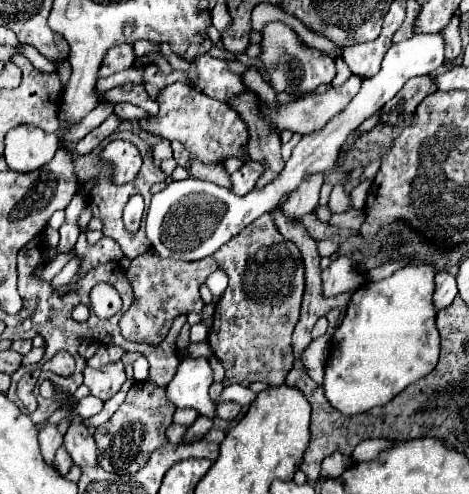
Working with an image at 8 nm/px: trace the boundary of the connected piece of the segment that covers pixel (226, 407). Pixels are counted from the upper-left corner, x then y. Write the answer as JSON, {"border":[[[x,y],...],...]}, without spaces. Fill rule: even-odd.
{"border":[[[223,403],[223,405],[217,407],[217,417],[225,419],[225,421],[231,421],[231,419],[235,419],[239,415],[239,411],[241,411],[241,405],[237,405],[237,403]]]}

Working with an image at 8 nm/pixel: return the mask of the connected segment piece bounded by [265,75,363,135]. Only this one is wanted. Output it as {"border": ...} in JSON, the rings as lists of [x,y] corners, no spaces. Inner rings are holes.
{"border":[[[353,75],[341,87],[333,87],[323,95],[311,93],[303,99],[283,103],[277,111],[265,105],[265,117],[279,131],[289,129],[293,133],[309,135],[311,131],[319,131],[319,127],[325,127],[329,119],[333,119],[347,107],[347,103],[357,95],[361,81],[363,79]]]}

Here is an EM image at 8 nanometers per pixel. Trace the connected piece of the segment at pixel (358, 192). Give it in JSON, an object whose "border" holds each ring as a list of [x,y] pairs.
{"border":[[[365,179],[365,181],[361,181],[361,183],[351,191],[351,209],[363,209],[363,207],[365,207],[365,197],[367,197],[369,185],[371,185],[371,181]]]}

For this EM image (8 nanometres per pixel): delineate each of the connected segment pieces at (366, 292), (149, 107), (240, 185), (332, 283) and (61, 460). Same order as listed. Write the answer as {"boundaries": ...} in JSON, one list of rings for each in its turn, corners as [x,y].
{"boundaries":[[[[411,263],[399,271],[395,271],[391,277],[379,281],[379,283],[365,283],[361,285],[355,295],[351,297],[349,301],[349,307],[347,307],[347,313],[345,313],[345,319],[341,323],[341,327],[335,331],[333,335],[333,343],[331,343],[331,353],[329,353],[329,359],[327,359],[327,365],[325,365],[325,397],[329,399],[329,403],[339,409],[341,413],[345,415],[357,415],[357,413],[363,413],[363,411],[369,411],[373,407],[381,407],[381,405],[387,405],[395,395],[399,395],[407,385],[415,383],[417,379],[421,379],[423,375],[431,373],[437,365],[437,359],[439,359],[439,329],[435,327],[435,319],[437,319],[437,307],[433,303],[433,293],[435,293],[435,275],[437,275],[437,267],[435,263]]],[[[123,85],[119,89],[109,91],[109,95],[99,95],[99,99],[103,101],[111,101],[111,103],[121,103],[121,101],[129,101],[141,109],[145,109],[147,113],[157,113],[157,101],[151,99],[145,91],[143,85]]],[[[247,161],[239,171],[235,171],[231,175],[231,191],[235,195],[245,195],[247,191],[251,191],[255,187],[255,181],[259,179],[261,173],[263,173],[263,165],[261,163]]],[[[339,255],[331,261],[331,265],[323,271],[323,293],[327,297],[339,295],[343,291],[353,291],[361,283],[359,275],[355,273],[353,261],[347,255]]],[[[59,447],[59,449],[57,449],[57,455],[55,455],[55,465],[59,467],[59,473],[61,473],[61,475],[65,475],[65,473],[69,471],[69,467],[73,465],[71,457],[67,455],[67,451],[65,451],[63,447]]]]}

